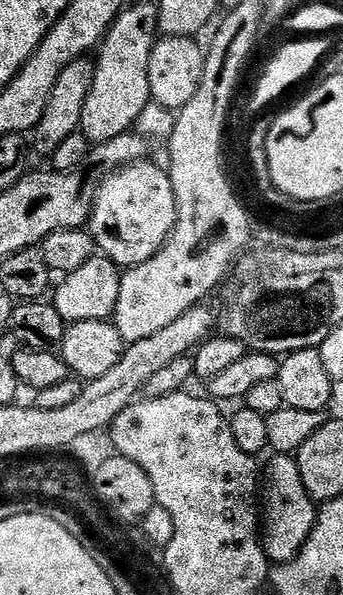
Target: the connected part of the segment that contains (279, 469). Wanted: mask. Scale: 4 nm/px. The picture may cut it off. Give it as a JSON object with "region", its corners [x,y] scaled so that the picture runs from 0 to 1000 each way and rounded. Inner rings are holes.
{"region":[[[799,763],[778,782],[778,798],[767,802],[761,901],[773,933],[802,946],[825,946],[825,933],[845,933],[848,916],[898,906],[924,877],[927,854],[904,837],[901,827],[880,812],[869,778],[857,766]],[[773,808],[778,812],[773,818]]]}

